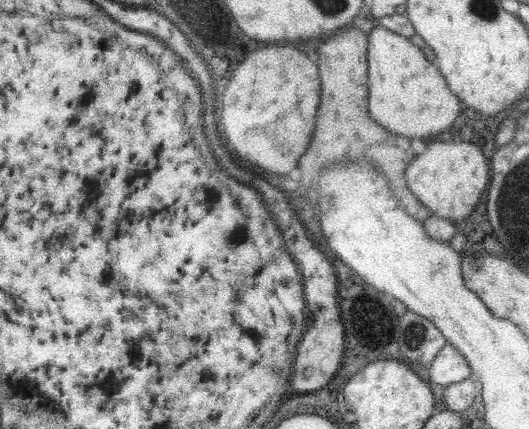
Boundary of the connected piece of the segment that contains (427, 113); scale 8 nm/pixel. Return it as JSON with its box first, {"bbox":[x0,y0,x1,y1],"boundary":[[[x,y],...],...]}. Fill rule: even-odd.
{"bbox":[367,24,463,138],"boundary":[[[379,24],[367,36],[368,112],[374,122],[406,138],[434,138],[440,132],[456,128],[454,124],[460,124],[458,114],[462,114],[463,104],[420,47]]]}

